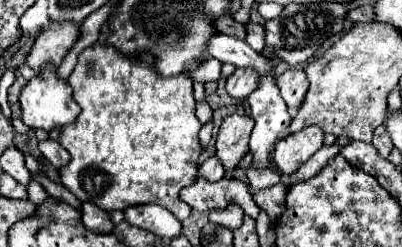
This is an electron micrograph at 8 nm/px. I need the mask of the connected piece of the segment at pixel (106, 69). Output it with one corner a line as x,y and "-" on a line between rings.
95,43
79,55
69,85
75,91
73,99
79,103
81,113
75,123
63,127
59,135
59,143
71,155
69,163
59,169
63,187
67,187
79,201
91,201
105,211
157,203
169,209
179,221
187,219
191,207
179,199
179,191
197,179
197,159
203,151
197,135
201,123
195,119
193,83
187,73
161,77
151,67
149,55
145,55
145,59
127,57
111,45

